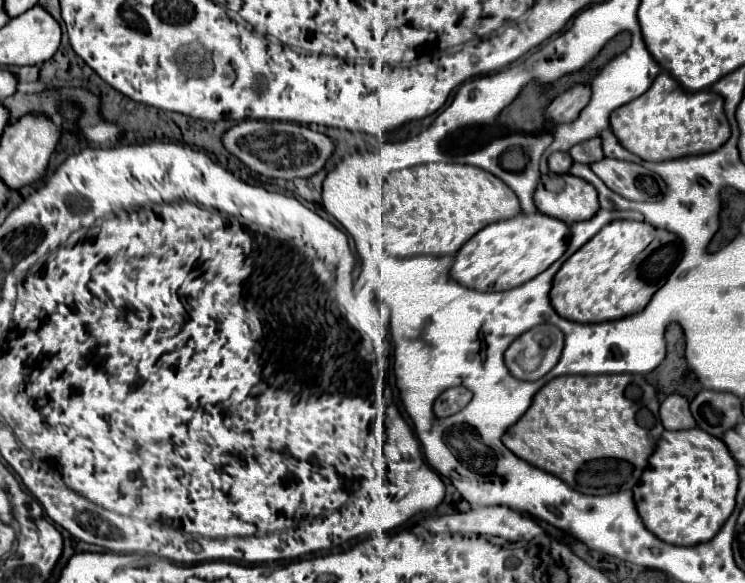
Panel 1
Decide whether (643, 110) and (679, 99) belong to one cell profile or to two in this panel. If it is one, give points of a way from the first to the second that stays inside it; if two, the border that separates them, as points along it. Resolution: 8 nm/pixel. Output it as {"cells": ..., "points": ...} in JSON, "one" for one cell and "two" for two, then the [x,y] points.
{"cells":"one","points":[[656,108],[669,101]]}

